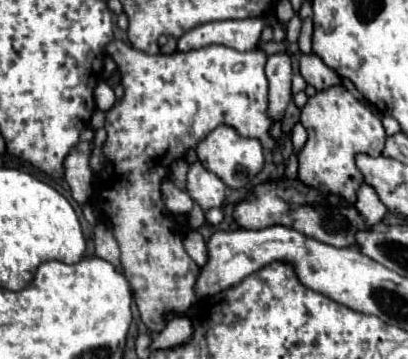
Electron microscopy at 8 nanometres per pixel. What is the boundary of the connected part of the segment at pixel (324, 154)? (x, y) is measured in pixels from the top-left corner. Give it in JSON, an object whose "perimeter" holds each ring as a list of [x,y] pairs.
{"perimeter":[[[333,85],[309,97],[307,105],[301,109],[301,123],[307,129],[309,139],[299,151],[297,179],[323,195],[337,195],[355,205],[357,189],[363,183],[363,175],[357,169],[355,159],[359,153],[379,157],[385,145],[387,135],[379,115],[361,105],[343,85]]]}

